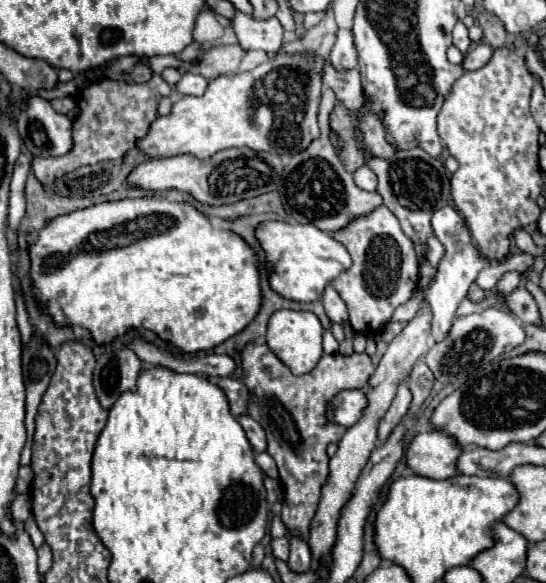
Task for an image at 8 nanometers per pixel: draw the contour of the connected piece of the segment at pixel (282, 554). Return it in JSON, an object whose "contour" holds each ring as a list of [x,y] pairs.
{"contour":[[[287,537],[273,539],[271,541],[271,547],[273,547],[273,557],[277,557],[281,561],[287,561],[289,559],[289,539]]]}

